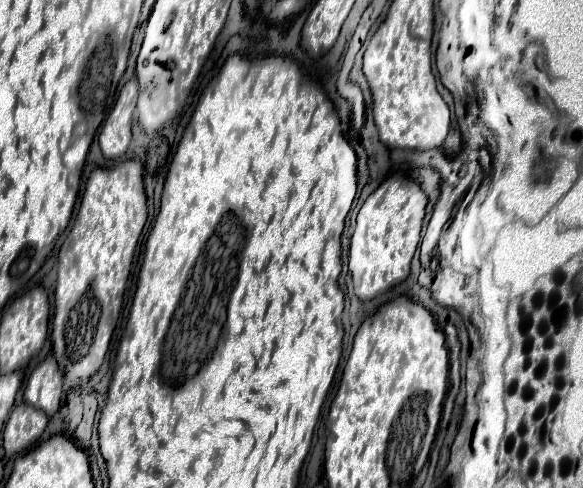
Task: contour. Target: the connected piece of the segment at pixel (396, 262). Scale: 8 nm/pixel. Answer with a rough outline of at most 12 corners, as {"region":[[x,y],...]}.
{"region":[[391,174],[357,214],[349,272],[359,300],[409,276],[427,202]]}

